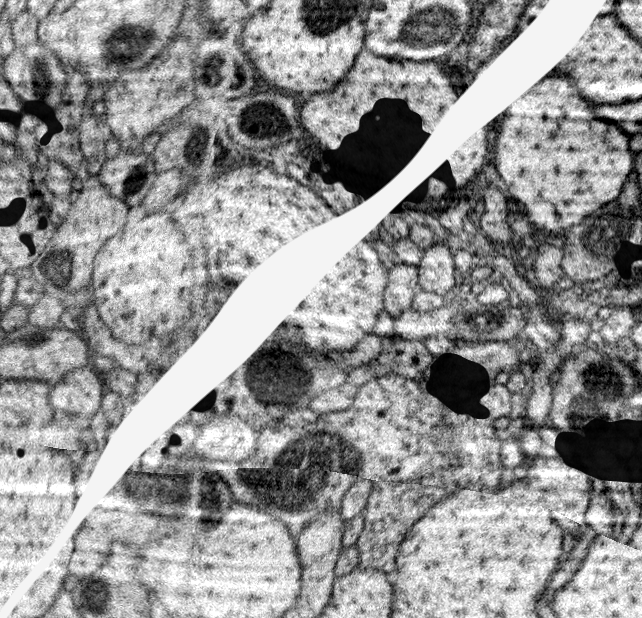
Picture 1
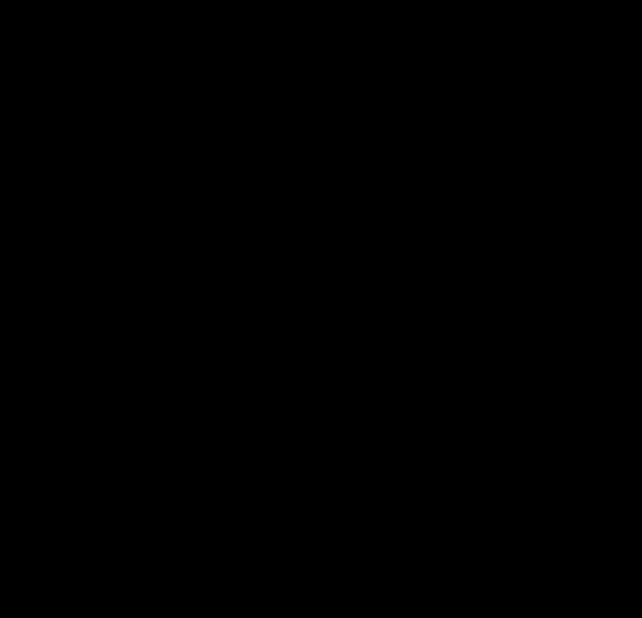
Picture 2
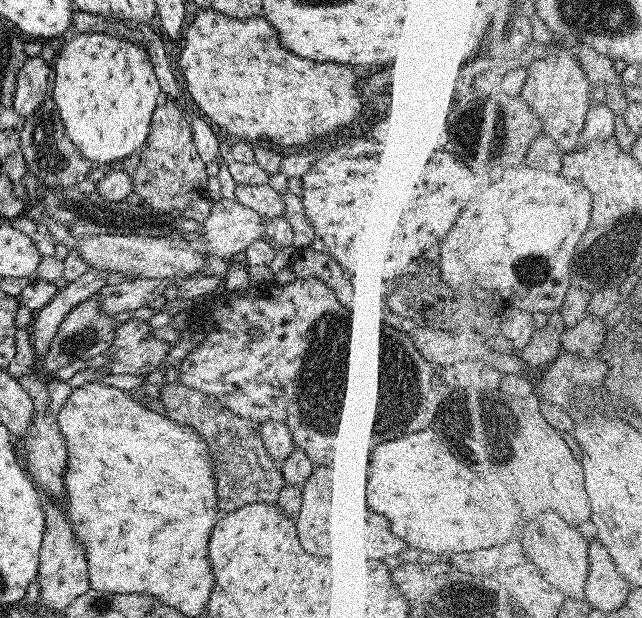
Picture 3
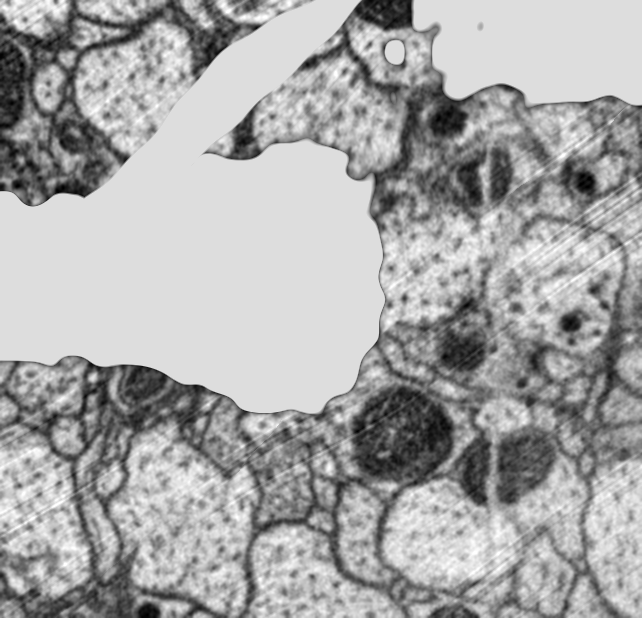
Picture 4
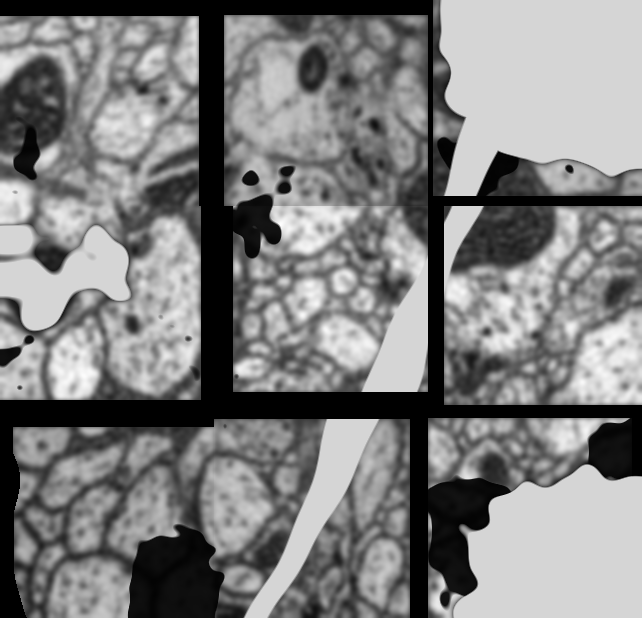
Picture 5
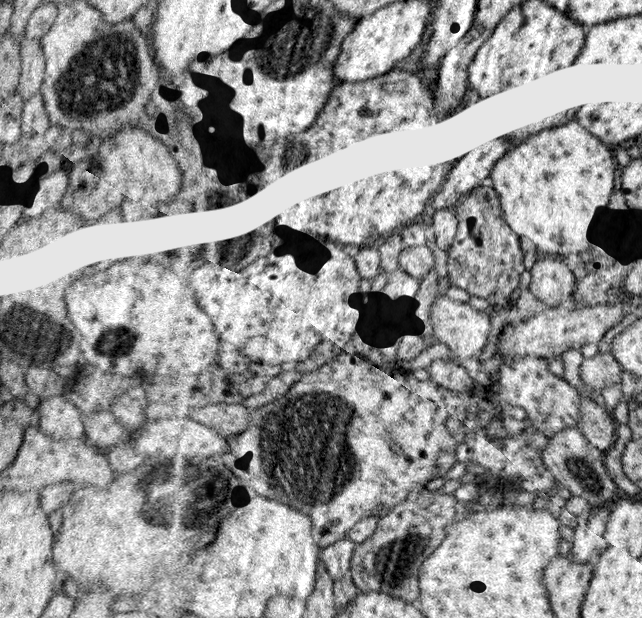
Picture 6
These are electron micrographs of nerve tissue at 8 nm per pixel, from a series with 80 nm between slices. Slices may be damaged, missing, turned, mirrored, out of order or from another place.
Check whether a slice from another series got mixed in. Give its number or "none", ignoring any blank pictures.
none

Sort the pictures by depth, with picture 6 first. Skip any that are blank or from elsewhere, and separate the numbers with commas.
6, 5, 3, 4, 1

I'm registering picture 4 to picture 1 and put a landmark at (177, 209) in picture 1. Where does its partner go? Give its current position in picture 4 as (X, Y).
(527, 216)

